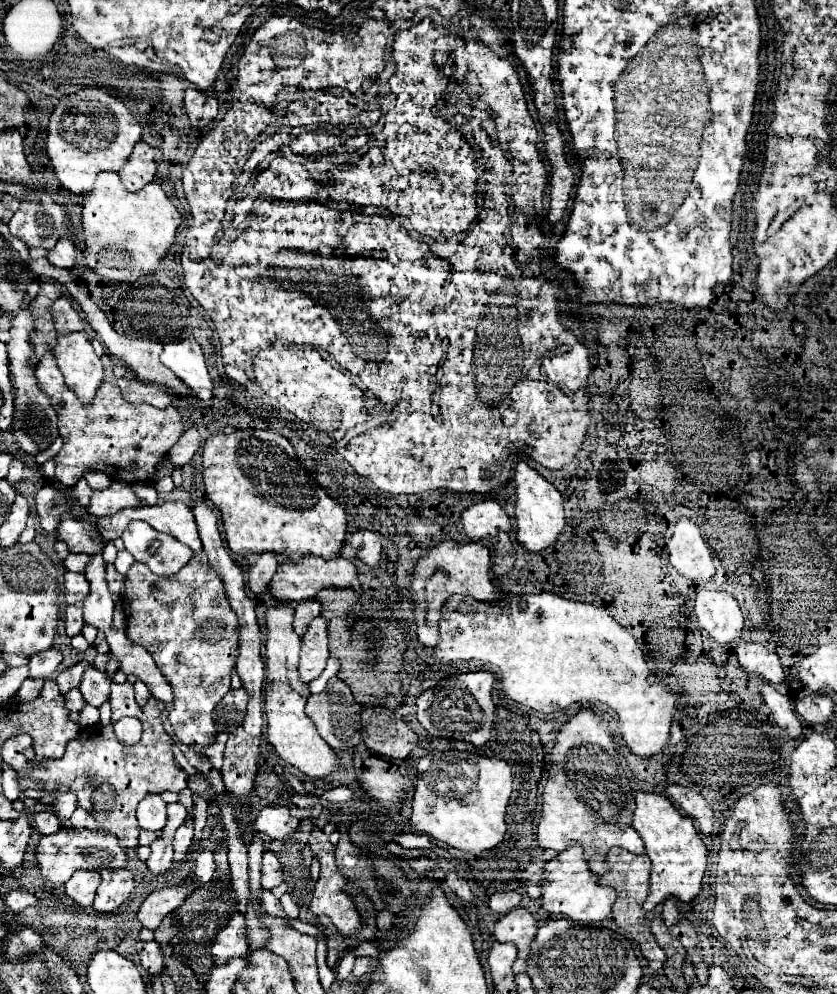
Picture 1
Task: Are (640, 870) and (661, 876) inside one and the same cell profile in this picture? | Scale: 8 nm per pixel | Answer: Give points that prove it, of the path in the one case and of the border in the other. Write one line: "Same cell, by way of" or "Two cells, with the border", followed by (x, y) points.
Two cells, with the border (642, 907), (649, 893), (651, 879), (651, 861), (650, 858), (645, 854)

